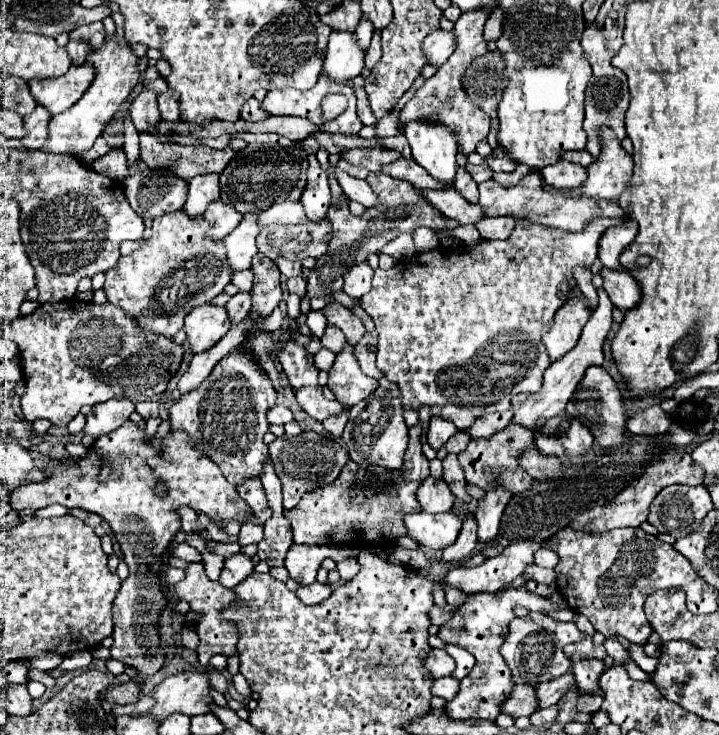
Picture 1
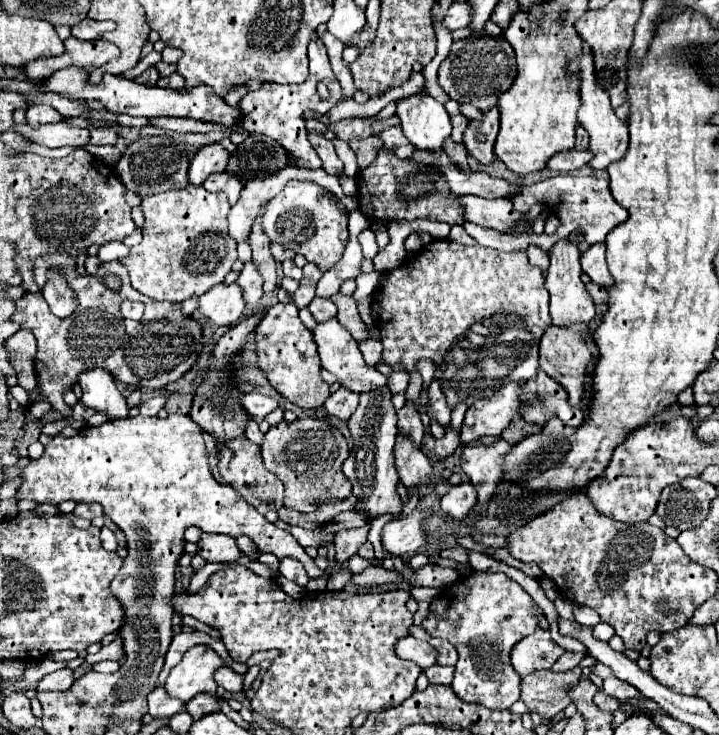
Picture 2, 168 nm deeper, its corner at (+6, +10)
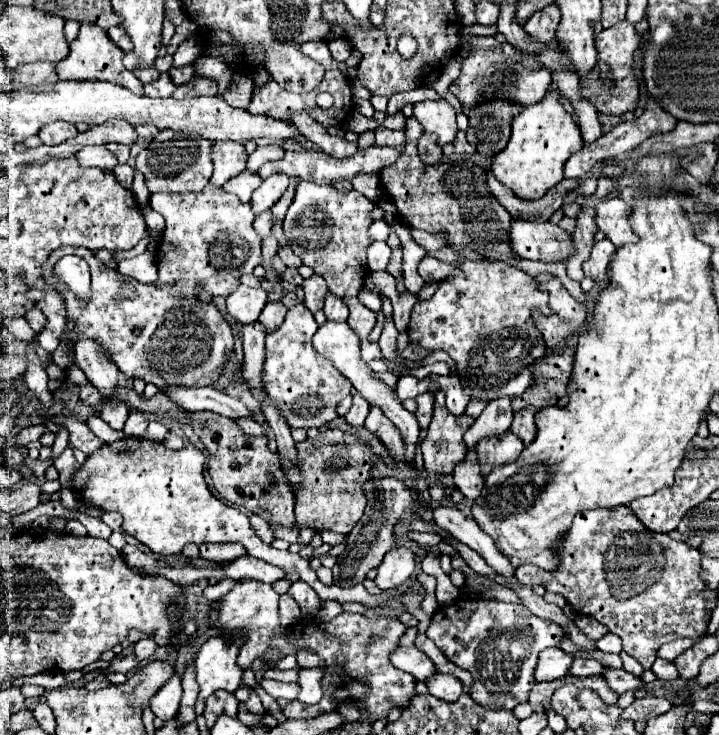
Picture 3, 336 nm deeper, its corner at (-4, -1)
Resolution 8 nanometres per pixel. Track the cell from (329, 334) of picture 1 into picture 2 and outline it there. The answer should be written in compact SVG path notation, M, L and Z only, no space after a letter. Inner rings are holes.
M314 297L314 301L308 305L308 311L312 313L312 317L318 323L324 323L324 321L336 317L336 305L330 299L318 299L318 297Z

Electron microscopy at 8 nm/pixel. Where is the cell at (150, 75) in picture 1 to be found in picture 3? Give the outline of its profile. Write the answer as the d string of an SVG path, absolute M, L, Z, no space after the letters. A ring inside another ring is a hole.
M186 64L186 66L172 66L170 72L172 80L180 86L180 84L186 84L192 76L194 76L194 64Z

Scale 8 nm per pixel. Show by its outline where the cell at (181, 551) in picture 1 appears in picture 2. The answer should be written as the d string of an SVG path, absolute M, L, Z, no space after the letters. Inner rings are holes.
M202 533L200 541L198 541L198 555L202 559L206 559L206 563L234 565L242 557L242 551L238 549L234 537Z

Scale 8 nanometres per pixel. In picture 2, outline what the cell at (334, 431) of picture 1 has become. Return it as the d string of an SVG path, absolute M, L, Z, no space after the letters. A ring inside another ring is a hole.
M342 387L336 393L332 393L324 403L324 409L342 421L348 421L356 407L358 407L358 393Z

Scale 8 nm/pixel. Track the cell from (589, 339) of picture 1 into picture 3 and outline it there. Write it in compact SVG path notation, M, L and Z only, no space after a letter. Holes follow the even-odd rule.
M496 398L488 402L488 406L482 410L482 414L476 418L472 428L464 434L464 444L468 448L474 448L480 438L484 436L500 436L506 430L510 430L512 424L512 408L510 398Z

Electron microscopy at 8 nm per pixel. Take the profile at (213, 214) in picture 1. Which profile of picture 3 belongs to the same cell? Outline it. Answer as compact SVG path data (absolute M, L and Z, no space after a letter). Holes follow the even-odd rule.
M244 170L242 174L238 174L238 176L234 176L232 180L228 180L228 182L224 184L224 190L226 190L226 192L232 192L232 194L236 194L236 196L240 196L240 200L244 200L244 202L250 202L252 192L254 192L260 184L262 184L262 178L260 178L256 172Z

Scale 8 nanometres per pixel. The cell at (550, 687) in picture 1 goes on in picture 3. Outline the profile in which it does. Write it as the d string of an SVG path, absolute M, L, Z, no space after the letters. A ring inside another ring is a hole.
M576 658L572 662L570 672L574 676L592 676L592 674L602 674L604 666L598 660L592 660L592 658Z

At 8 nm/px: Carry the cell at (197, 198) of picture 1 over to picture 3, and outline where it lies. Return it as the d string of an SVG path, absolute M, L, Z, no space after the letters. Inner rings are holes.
M212 142L212 162L214 162L214 174L210 178L212 184L222 186L232 176L240 174L246 168L246 148L244 144L232 144L232 142Z

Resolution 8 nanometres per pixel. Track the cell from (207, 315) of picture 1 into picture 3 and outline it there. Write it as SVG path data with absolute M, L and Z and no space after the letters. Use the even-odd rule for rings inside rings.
M242 284L226 298L228 314L236 318L238 324L256 322L266 302L268 302L268 292L264 288L250 288Z

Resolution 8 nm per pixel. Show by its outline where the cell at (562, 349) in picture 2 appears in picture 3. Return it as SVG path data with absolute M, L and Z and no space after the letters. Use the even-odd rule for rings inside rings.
M558 278L548 282L534 282L540 292L548 292L548 306L552 310L550 316L544 316L540 310L532 312L536 328L544 336L544 342L550 350L560 350L562 344L584 324L586 306L568 294Z

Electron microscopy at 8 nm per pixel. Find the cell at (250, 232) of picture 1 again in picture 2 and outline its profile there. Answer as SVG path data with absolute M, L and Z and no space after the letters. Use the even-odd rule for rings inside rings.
M288 165L286 169L282 169L282 173L278 173L278 175L274 175L274 177L268 177L268 179L264 179L264 181L258 181L258 183L256 183L256 181L250 181L250 183L242 189L238 203L230 209L230 217L228 217L228 223L230 223L230 227L228 227L228 235L230 235L236 243L246 241L246 239L250 237L250 231L252 231L252 221L256 219L256 215L260 213L260 209L262 209L262 207L264 207L270 199L276 195L276 193L280 193L280 191L284 189L286 181L290 181L290 179L304 179L304 181L318 183L318 185L322 185L322 187L326 187L326 189L334 191L334 193L342 199L342 203L344 203L344 206L349 212L358 208L356 200L351 197L346 197L346 195L342 193L342 187L341 185L338 185L338 179L336 179L336 177L330 177L324 169L318 169L318 171L308 171L308 169L300 169L300 167Z

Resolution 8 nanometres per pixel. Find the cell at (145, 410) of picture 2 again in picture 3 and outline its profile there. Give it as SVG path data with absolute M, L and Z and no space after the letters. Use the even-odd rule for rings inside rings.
M150 420L148 428L146 428L146 432L144 432L144 438L154 440L154 442L162 442L162 440L164 440L164 436L166 436L166 432L168 432L168 428L166 428L162 422Z

